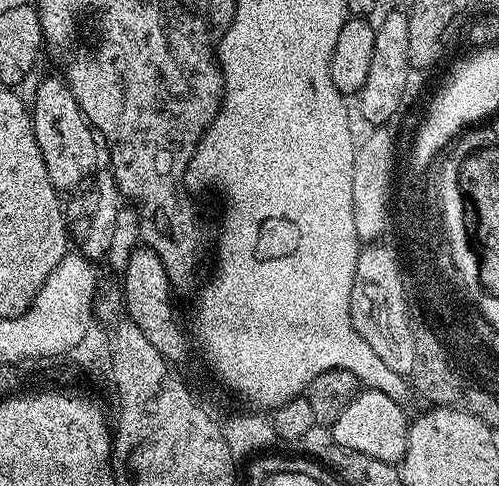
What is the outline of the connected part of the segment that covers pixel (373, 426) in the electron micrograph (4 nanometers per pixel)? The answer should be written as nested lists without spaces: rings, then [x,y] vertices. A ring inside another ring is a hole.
[[[360,390],[359,395],[353,397],[353,401],[349,401],[345,413],[341,413],[341,417],[337,417],[337,421],[330,424],[330,442],[345,449],[357,449],[357,453],[369,453],[369,457],[377,457],[377,461],[402,464],[407,452],[409,426],[409,415],[407,419],[403,410],[404,404],[393,401],[393,397],[381,391]]]

